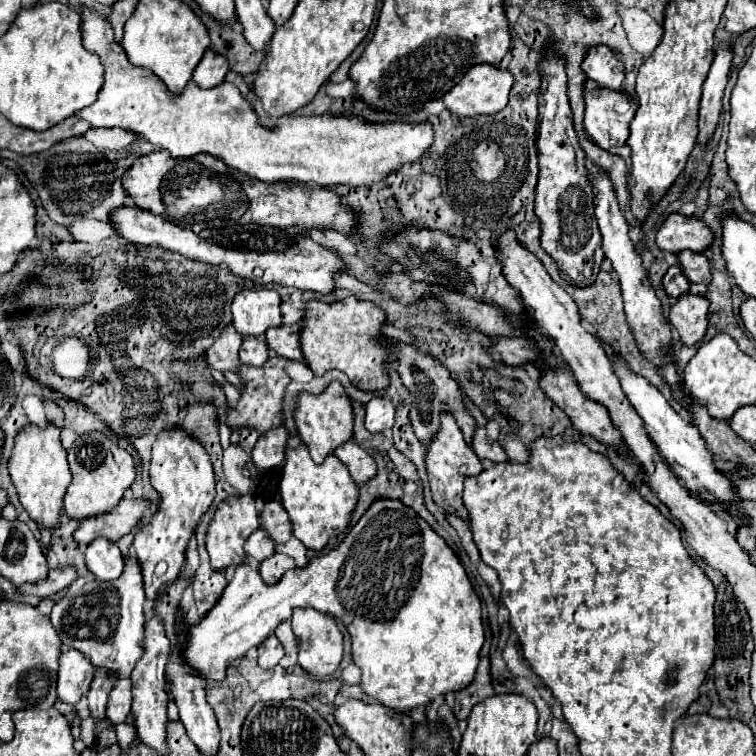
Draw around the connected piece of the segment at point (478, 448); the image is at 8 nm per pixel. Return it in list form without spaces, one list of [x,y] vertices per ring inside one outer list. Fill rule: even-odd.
[[[477,428],[477,430],[475,430],[473,450],[475,450],[475,454],[477,454],[481,460],[489,460],[489,462],[495,462],[495,464],[509,462],[507,452],[501,448],[499,442],[493,442],[493,440],[487,438],[485,428]]]

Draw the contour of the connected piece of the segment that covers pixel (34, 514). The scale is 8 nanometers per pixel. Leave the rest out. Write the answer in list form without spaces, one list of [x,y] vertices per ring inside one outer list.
[[[27,424],[23,426],[15,436],[13,454],[9,460],[9,472],[13,478],[13,484],[19,492],[19,500],[23,508],[29,512],[29,516],[45,524],[47,528],[53,528],[59,522],[59,512],[63,506],[63,496],[67,486],[71,484],[71,472],[65,456],[65,448],[59,440],[59,428],[53,424],[47,424],[45,428]]]

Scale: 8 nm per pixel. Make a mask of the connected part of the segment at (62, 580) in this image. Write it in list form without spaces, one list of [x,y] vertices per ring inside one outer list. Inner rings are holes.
[[[65,564],[65,566],[57,566],[49,572],[49,578],[43,580],[43,584],[25,584],[23,588],[19,588],[23,594],[31,594],[31,596],[41,596],[41,598],[47,598],[47,596],[53,596],[57,594],[59,590],[63,590],[65,586],[69,586],[73,580],[77,578],[77,570],[75,566],[71,564]]]

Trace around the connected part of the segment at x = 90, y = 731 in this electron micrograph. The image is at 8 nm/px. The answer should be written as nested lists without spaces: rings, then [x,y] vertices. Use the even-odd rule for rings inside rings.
[[[87,716],[85,720],[81,720],[81,738],[87,746],[93,746],[95,740],[95,718]]]

